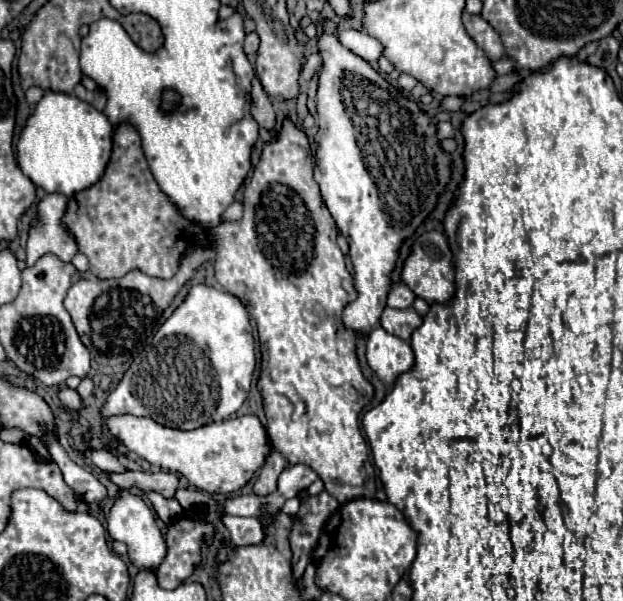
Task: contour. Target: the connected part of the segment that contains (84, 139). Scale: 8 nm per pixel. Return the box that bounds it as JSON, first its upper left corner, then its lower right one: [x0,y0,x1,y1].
[17,90,113,196]

